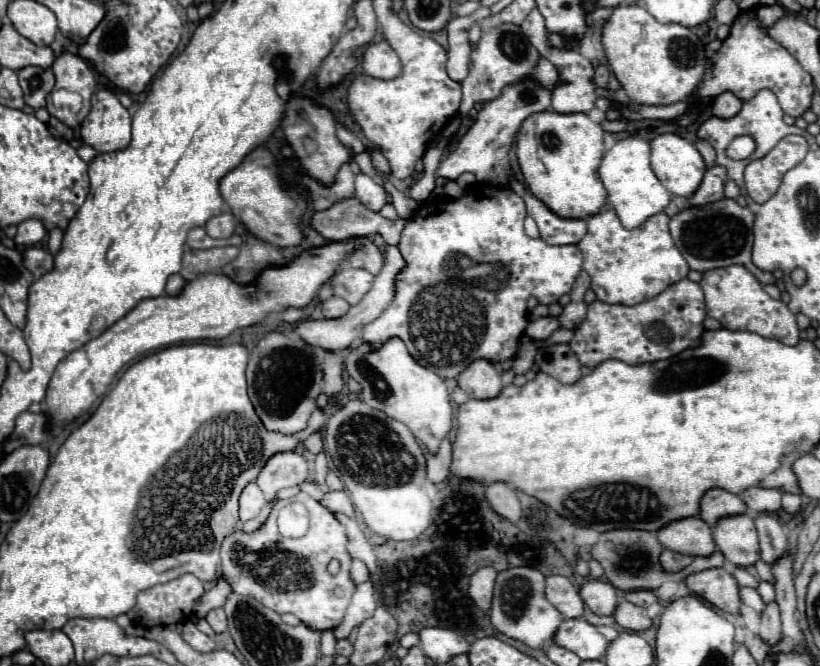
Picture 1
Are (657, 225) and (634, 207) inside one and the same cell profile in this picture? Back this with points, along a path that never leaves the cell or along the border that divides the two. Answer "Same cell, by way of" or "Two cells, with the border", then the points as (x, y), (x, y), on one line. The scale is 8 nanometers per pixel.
Two cells, with the border (607, 206), (615, 209), (623, 228), (628, 229), (641, 226), (643, 222), (646, 222), (651, 216), (655, 216), (655, 214), (664, 213)

